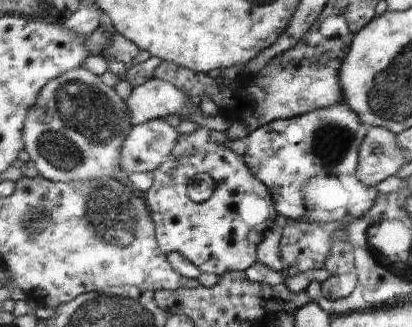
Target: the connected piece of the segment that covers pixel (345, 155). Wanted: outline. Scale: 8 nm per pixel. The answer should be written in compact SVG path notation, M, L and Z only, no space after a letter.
M339 102L327 108L303 113L297 118L279 119L260 126L248 134L247 152L243 154L243 158L250 170L269 188L277 204L278 214L283 218L320 224L337 222L345 227L355 221L355 218L366 214L374 206L379 194L376 187L365 186L357 178L359 150L368 130L369 127L363 126L351 107Z

